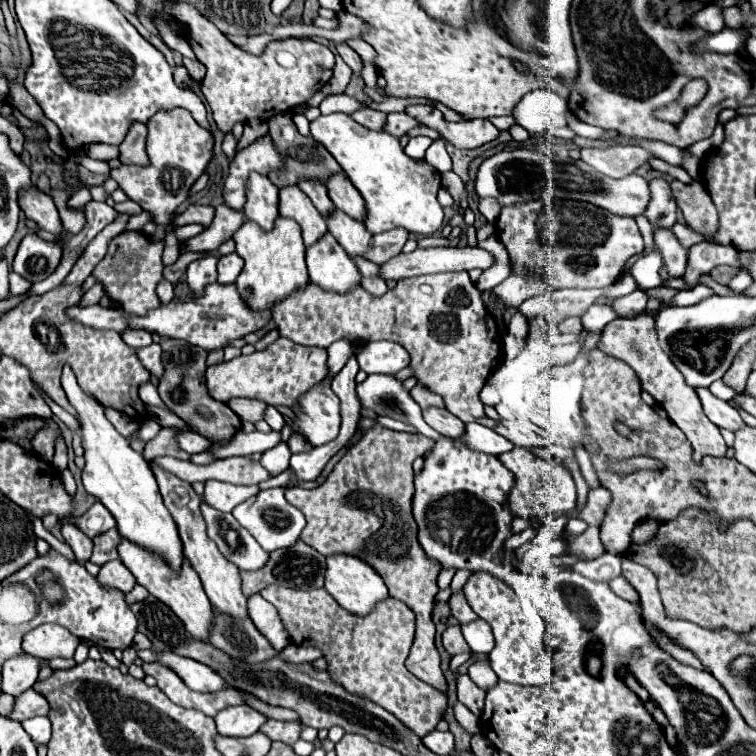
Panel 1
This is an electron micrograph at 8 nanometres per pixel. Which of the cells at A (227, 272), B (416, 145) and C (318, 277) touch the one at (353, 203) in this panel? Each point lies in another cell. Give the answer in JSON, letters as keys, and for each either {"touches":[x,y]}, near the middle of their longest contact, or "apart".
{"A":"apart","B":"apart","C":"apart"}

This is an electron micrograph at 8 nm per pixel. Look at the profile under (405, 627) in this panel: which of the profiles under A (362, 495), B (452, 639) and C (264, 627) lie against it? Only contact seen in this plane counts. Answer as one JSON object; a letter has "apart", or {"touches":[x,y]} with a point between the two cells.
{"A":{"touches":[411,646]},"B":"apart","C":{"touches":[278,614]}}

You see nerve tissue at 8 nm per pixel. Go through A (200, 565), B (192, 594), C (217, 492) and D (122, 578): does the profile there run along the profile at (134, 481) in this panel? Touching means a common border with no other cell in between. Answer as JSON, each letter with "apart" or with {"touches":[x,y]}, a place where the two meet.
{"A":{"touches":[165,505]},"B":{"touches":[155,553]},"C":"apart","D":"apart"}

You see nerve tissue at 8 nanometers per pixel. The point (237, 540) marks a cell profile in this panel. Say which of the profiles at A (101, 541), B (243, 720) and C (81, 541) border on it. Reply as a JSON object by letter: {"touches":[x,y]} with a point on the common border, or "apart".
{"A":"apart","B":"apart","C":"apart"}

